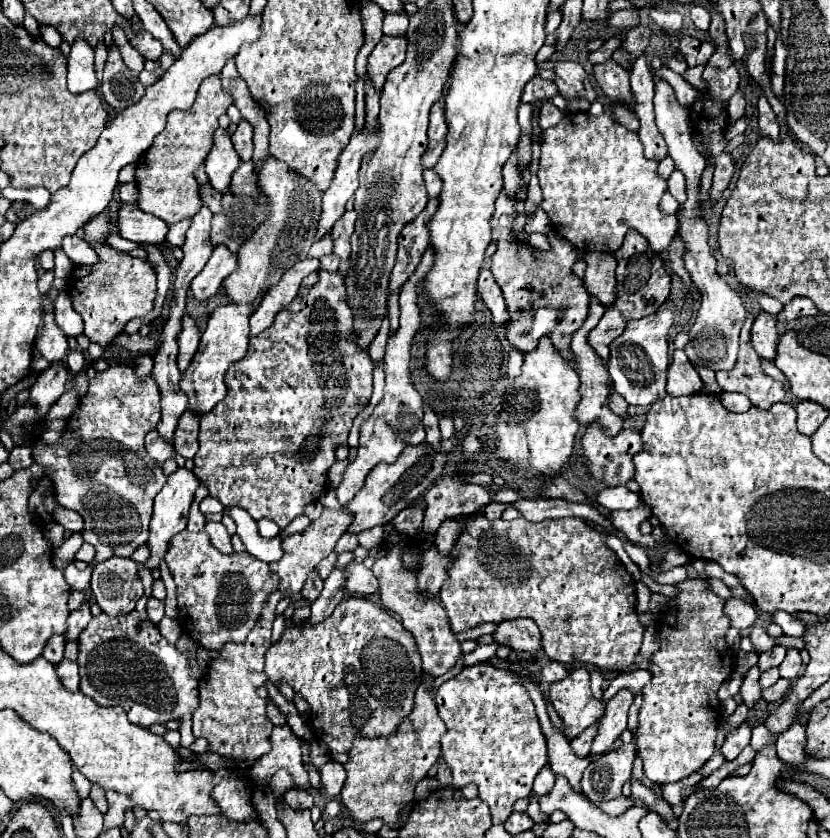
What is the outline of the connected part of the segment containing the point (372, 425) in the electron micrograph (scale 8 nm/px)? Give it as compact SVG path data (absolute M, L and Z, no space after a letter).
M429 246L417 266L417 270L413 272L413 276L403 284L401 294L399 294L399 328L389 336L387 346L385 346L385 376L387 376L387 384L385 384L385 396L383 400L375 406L371 418L361 426L361 446L357 452L357 458L347 466L345 476L341 480L341 484L335 488L337 500L341 506L347 506L355 492L365 484L365 476L367 472L377 464L377 462L395 462L397 456L401 454L401 450L407 444L421 444L423 442L423 402L421 402L421 394L413 384L413 376L411 376L411 340L415 336L415 332L419 330L419 306L417 306L417 290L421 286L421 282L427 278L429 270L435 264L433 258L435 250Z

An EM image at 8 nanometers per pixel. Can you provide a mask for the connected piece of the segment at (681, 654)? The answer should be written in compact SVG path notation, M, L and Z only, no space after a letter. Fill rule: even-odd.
M687 578L677 586L681 594L671 600L671 608L663 618L659 618L659 652L651 658L653 680L643 688L643 706L639 710L639 726L635 732L635 744L639 748L639 758L643 760L645 776L651 782L667 784L691 776L701 768L715 750L715 726L721 716L721 704L717 700L719 686L733 672L733 656L725 644L725 632L729 628L729 618L723 614L725 600L707 590L701 578Z

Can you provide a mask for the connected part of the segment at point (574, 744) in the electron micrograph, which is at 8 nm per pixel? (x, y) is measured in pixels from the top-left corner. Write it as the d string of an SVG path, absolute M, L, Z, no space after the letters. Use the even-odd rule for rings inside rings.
M601 718L597 722L593 722L589 728L585 728L577 738L571 740L571 748L573 748L573 752L577 756L587 756L589 754L591 744L593 744L593 738L595 738L595 734L599 730L599 722L601 722Z

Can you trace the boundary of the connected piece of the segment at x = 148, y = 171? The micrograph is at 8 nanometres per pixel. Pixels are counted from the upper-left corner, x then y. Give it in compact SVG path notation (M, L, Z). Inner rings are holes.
M209 76L203 80L191 110L169 112L165 132L153 140L149 152L137 162L139 168L135 172L135 182L139 188L139 208L143 212L157 216L171 226L177 220L193 216L193 212L201 208L195 170L205 164L205 156L213 148L213 134L219 128L217 120L225 114L229 104L231 96L223 92L219 76Z

